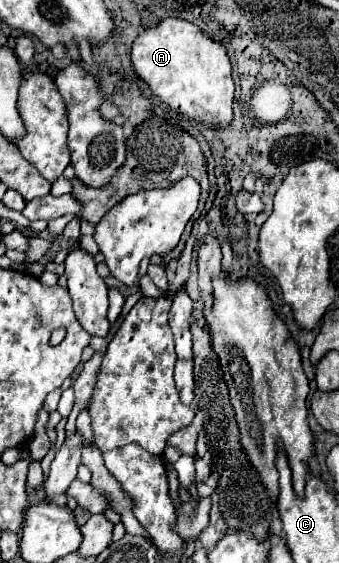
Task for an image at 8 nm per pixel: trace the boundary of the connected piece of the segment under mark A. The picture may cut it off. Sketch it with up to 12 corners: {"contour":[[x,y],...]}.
{"contour":[[195,24],[135,38],[139,78],[171,110],[231,126],[229,56]]}

